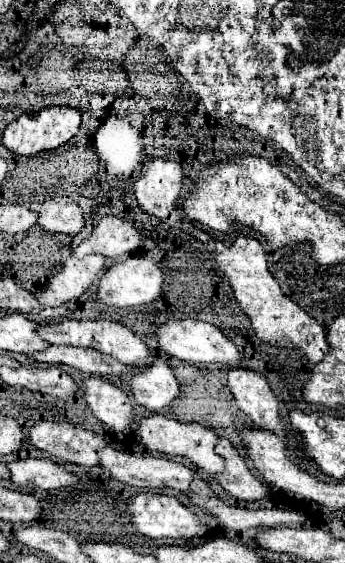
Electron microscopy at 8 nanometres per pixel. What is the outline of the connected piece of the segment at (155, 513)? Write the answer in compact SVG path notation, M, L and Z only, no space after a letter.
M152 493L134 495L128 501L128 513L132 515L130 523L136 527L136 531L152 539L162 539L162 537L196 539L196 537L208 535L210 531L204 523L198 521L198 517L188 507L184 507L176 497L168 497L168 495L152 495Z

